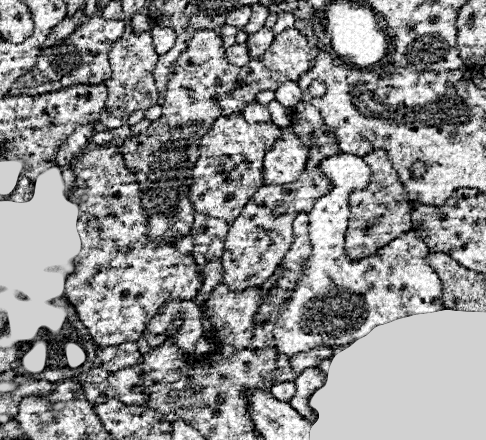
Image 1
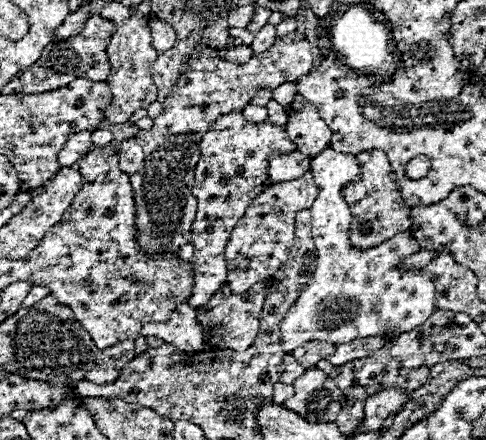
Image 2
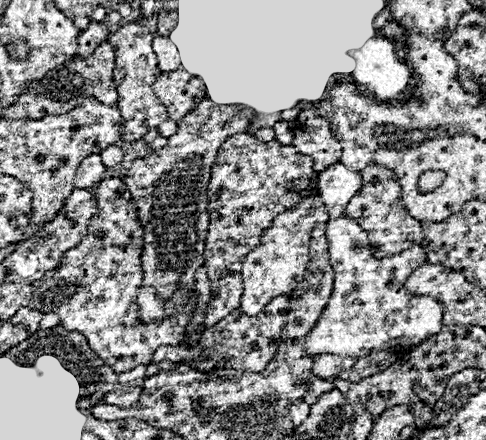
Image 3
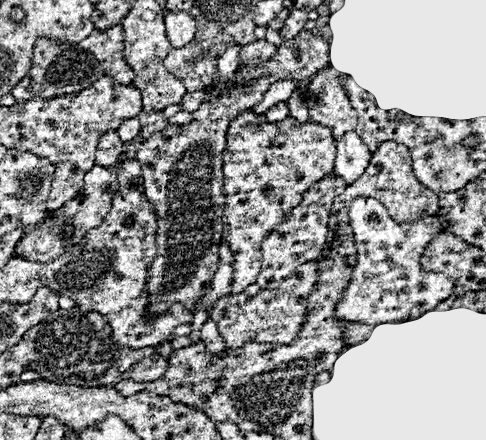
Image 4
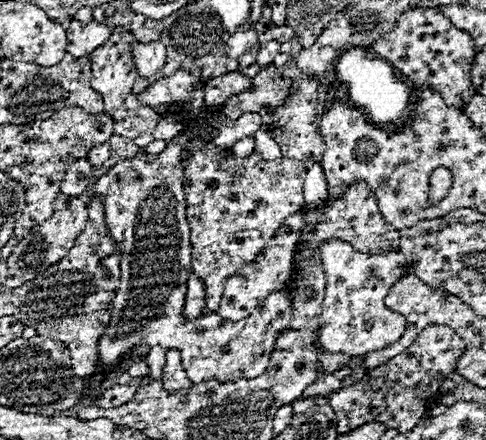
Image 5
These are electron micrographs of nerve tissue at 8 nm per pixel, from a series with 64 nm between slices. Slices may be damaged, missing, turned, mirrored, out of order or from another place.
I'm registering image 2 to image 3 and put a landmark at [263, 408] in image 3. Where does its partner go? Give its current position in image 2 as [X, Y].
[247, 388]

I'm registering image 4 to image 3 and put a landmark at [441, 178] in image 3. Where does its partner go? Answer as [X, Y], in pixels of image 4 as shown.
[457, 148]

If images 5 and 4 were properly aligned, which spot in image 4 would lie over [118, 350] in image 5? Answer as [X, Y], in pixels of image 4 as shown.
[155, 321]

